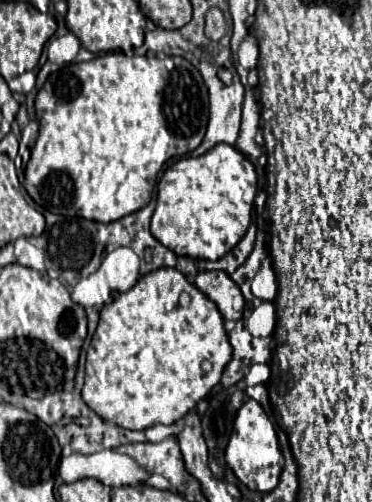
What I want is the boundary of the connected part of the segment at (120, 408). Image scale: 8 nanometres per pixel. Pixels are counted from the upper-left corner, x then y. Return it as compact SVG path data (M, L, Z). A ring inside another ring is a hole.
M170 267L156 269L144 275L130 291L122 293L100 311L100 323L88 349L82 399L92 411L104 417L104 421L120 425L124 429L144 431L156 423L172 425L210 393L210 389L220 381L230 357L232 347L228 343L224 319L216 305L192 283L188 283L180 271ZM182 291L190 295L188 307L180 307L178 303ZM202 361L210 361L212 371L202 371Z

